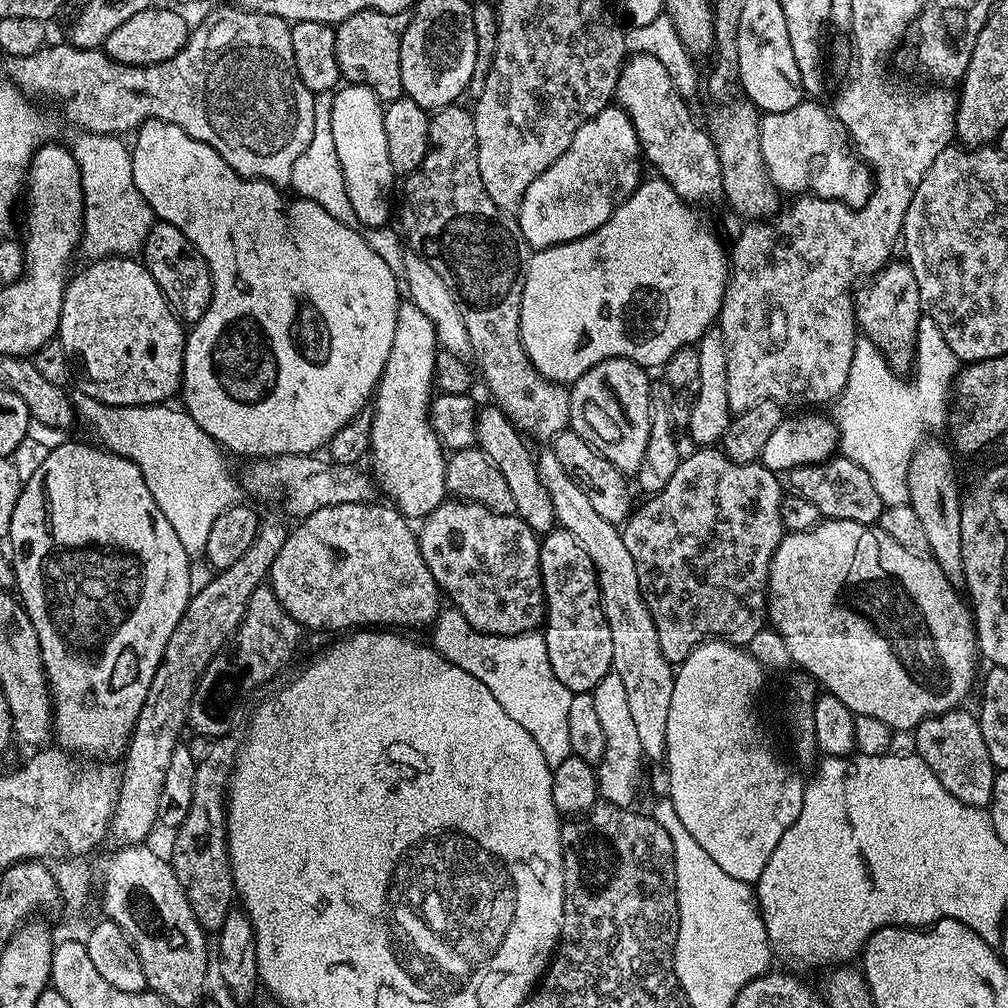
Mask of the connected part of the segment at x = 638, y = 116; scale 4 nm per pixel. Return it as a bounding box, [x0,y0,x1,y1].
[615,52,724,206]

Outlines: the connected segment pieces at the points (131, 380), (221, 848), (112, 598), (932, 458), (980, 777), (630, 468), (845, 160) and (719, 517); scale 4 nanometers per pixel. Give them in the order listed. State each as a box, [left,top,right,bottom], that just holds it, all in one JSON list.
[[58,256,186,408],[170,760,234,933],[6,443,193,758],[908,439,964,586],[914,707,998,809],[568,358,654,474],[760,98,874,208],[622,446,786,666]]

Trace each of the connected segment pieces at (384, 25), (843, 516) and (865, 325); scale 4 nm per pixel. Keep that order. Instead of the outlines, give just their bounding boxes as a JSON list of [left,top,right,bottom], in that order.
[[334,10,407,102],[786,454,884,525],[854,259,922,374]]

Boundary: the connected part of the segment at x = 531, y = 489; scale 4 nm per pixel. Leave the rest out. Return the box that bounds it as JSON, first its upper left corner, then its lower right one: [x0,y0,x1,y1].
[476,406,557,534]

